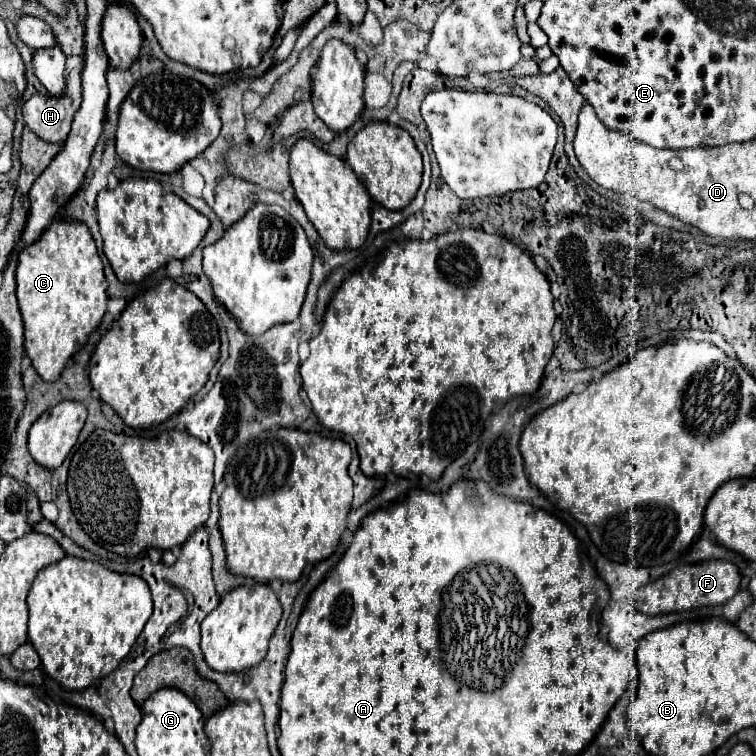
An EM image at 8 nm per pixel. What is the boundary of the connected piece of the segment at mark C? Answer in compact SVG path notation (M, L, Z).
M53 220L41 238L19 252L17 298L25 322L25 352L45 382L55 382L65 364L95 332L107 310L107 280L95 240L85 224Z

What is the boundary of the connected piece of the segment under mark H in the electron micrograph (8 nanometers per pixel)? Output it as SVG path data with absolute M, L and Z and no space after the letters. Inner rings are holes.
M33 96L23 106L25 124L45 142L63 144L67 140L73 114L73 100L65 96Z

